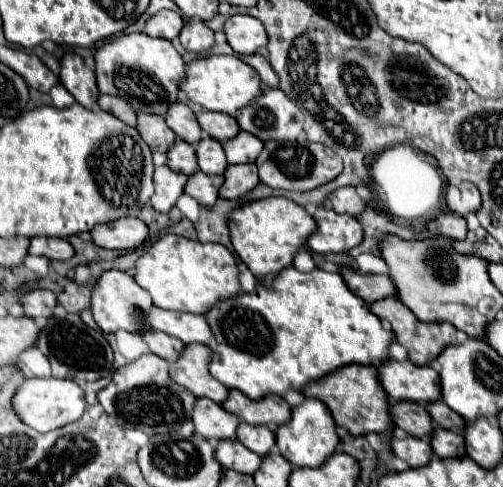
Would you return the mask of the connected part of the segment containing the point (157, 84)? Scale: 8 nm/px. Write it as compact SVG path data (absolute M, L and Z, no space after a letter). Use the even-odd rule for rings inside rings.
M143 32L133 34L121 34L117 40L111 40L97 48L95 52L95 76L97 76L97 88L103 94L113 94L129 102L135 112L149 112L149 114L165 114L171 100L177 100L179 82L185 78L185 62L181 54L173 48L169 40L163 38L151 38Z

